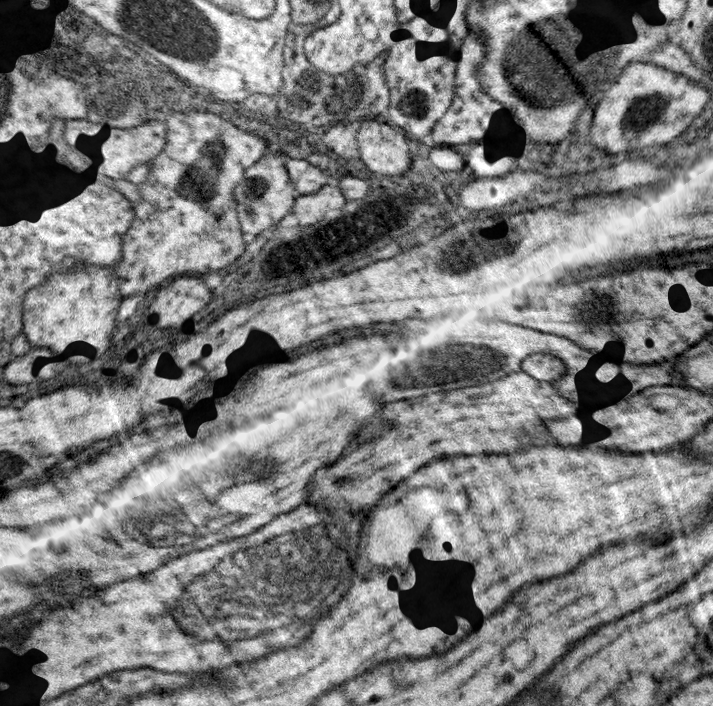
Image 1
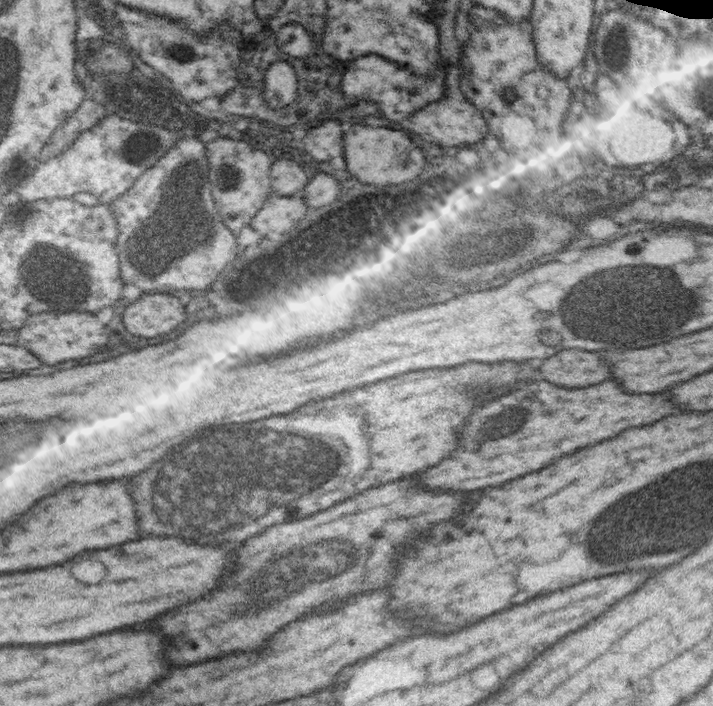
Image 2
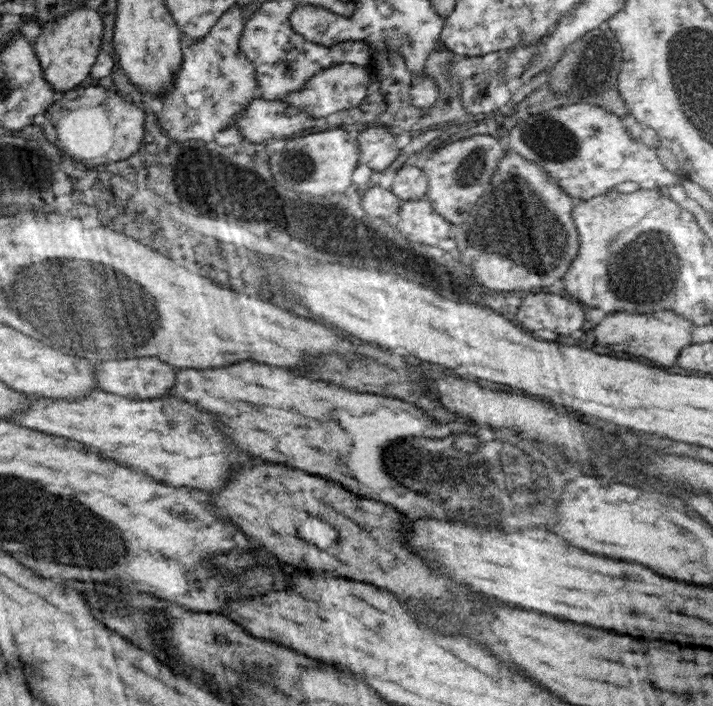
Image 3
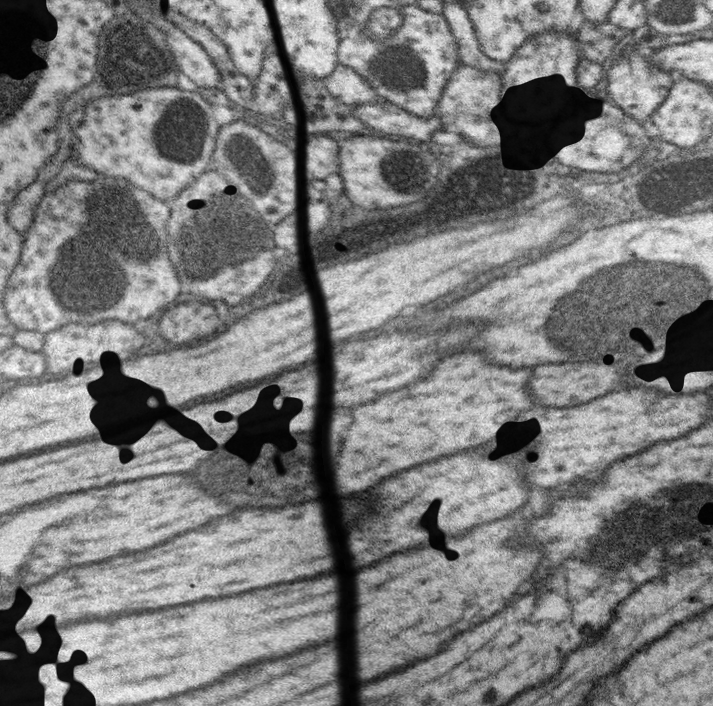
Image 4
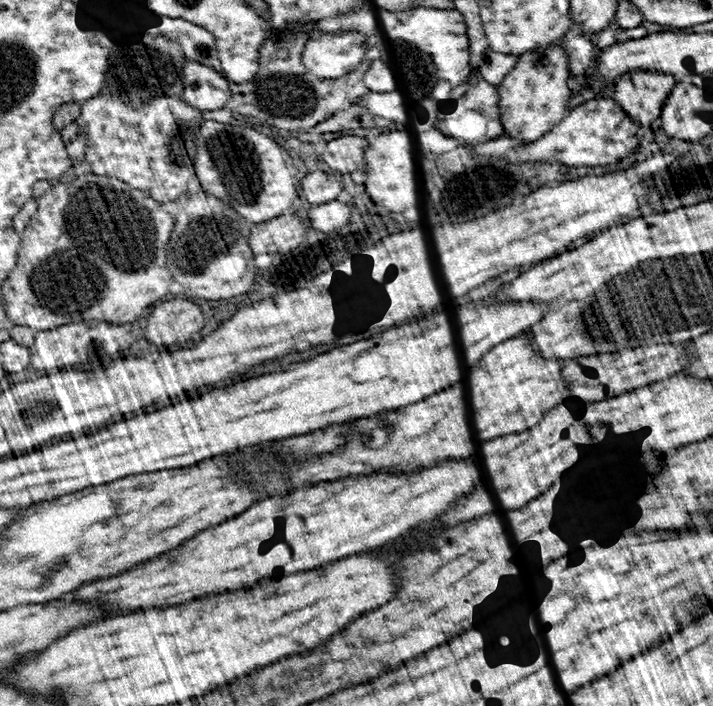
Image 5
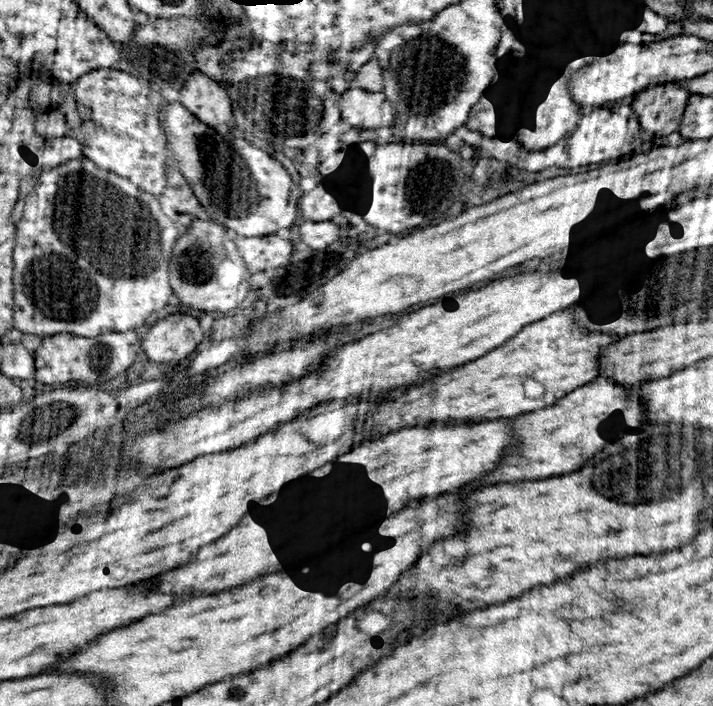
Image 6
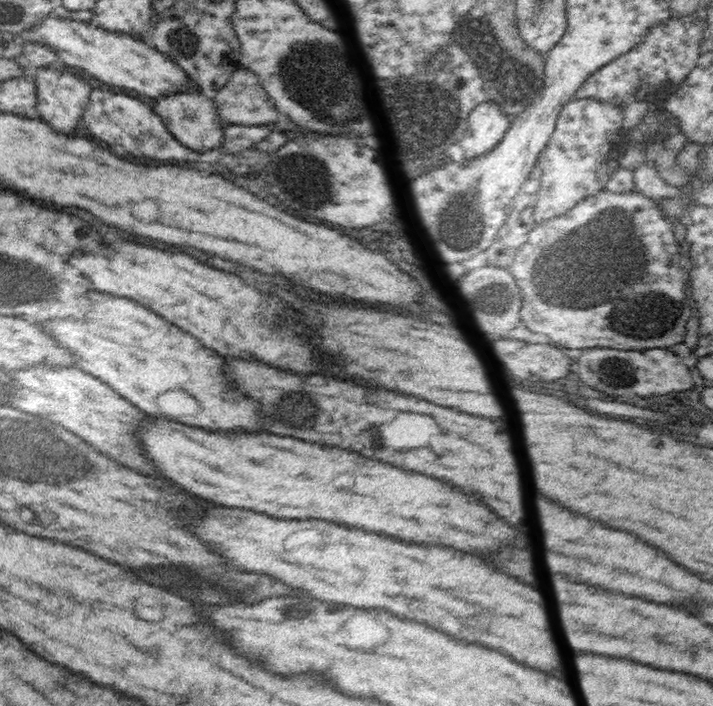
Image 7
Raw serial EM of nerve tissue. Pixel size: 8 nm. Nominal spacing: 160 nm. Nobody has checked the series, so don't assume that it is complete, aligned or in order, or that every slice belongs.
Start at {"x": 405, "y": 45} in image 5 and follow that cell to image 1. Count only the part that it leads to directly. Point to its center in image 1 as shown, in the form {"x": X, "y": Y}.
{"x": 368, "y": 23}

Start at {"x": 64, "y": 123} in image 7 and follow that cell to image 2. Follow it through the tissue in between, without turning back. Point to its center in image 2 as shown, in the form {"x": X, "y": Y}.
{"x": 632, "y": 52}

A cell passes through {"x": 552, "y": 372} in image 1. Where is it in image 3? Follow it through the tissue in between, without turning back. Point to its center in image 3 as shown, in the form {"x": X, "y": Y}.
{"x": 149, "y": 378}

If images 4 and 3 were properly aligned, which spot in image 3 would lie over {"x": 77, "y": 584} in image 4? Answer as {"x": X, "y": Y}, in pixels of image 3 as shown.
{"x": 628, "y": 589}

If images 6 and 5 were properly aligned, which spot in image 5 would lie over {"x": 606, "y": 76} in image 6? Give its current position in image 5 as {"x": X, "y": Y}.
{"x": 586, "y": 77}

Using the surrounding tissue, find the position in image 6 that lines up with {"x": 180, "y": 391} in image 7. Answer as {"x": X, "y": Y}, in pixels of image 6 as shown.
{"x": 534, "y": 380}

